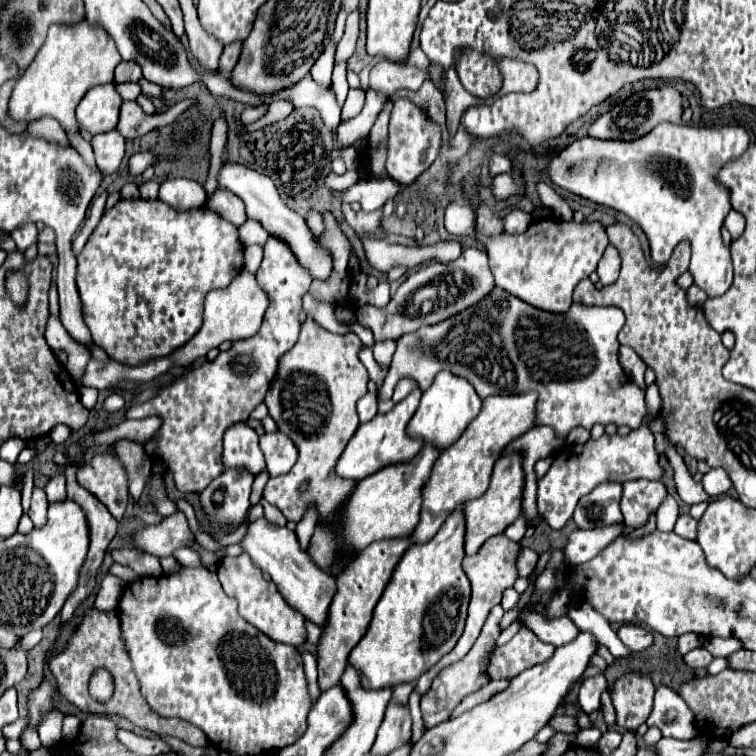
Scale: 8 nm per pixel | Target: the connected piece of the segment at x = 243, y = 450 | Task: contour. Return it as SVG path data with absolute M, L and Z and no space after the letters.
M245 421L227 427L223 435L223 465L225 469L243 467L253 475L265 469L263 453L259 449L259 435Z

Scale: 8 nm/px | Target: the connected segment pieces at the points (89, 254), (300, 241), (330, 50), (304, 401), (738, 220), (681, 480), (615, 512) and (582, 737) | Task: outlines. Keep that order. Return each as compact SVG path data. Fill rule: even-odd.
M119 199L115 203L115 207L105 211L99 225L91 233L89 241L85 243L83 251L77 255L77 261L79 261L79 265L77 265L77 287L79 287L81 301L83 301L83 317L85 317L89 331L91 331L93 341L99 347L103 347L109 357L113 357L125 365L139 365L139 363L149 361L157 355L173 353L177 347L185 345L199 331L205 295L211 289L227 287L233 281L233 277L239 275L239 271L243 269L243 261L245 261L243 251L245 251L245 247L239 239L239 227L235 227L233 223L227 223L225 219L219 219L219 215L215 215L215 211L211 211L207 207L199 207L199 209L191 209L191 211L175 211L171 205L167 205L159 199L155 199L155 201L151 201L151 199Z
M223 161L217 173L217 181L219 187L233 191L237 197L243 199L245 209L247 209L247 217L261 221L261 225L271 233L271 235L279 235L297 255L297 259L309 269L313 279L327 279L331 273L331 255L327 251L323 251L315 241L313 241L313 233L307 229L305 219L301 215L297 215L295 211L291 211L279 197L279 193L275 191L275 185L271 183L271 179L267 179L267 175L259 175L255 169L241 165L241 163L231 163L231 161Z
M329 43L325 47L325 53L315 61L313 69L311 69L311 77L315 83L319 83L321 87L329 87L331 85L331 71L333 71L333 57L335 57L335 45Z
M307 317L301 325L299 341L287 355L283 355L279 375L275 375L267 391L265 403L269 415L275 419L279 431L289 435L299 449L299 459L293 469L285 475L271 477L263 491L265 501L277 505L289 521L297 523L309 503L317 503L319 519L331 519L353 491L355 483L337 477L333 467L359 427L355 405L359 397L367 393L369 373L359 361L359 351L361 341L353 331L345 335L331 333L313 317ZM303 481L309 481L305 493L299 491Z
M731 211L731 213L727 215L727 219L725 219L725 227L729 229L731 237L737 239L737 237L743 233L743 229L745 229L745 219L743 219L743 215L741 215L739 211Z
M657 417L653 421L653 431L655 431L655 437L657 437L657 449L661 453L667 455L673 471L675 471L675 483L677 483L677 491L679 491L679 497L687 503L687 505L693 505L693 503L699 503L699 501L709 501L709 495L703 491L701 483L693 481L681 455L677 453L675 447L671 447L665 439L663 439L663 421L661 417Z
M601 483L591 493L579 499L573 519L579 529L603 527L609 523L621 523L623 515L619 511L621 485L619 483Z
M596 727L582 730L577 734L577 744L580 747L592 747L601 738L602 732Z

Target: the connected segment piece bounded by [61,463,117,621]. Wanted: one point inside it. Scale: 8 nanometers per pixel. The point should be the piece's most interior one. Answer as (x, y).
(102, 526)

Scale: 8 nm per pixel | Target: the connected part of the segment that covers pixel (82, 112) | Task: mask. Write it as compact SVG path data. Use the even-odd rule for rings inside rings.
M113 83L89 89L77 107L77 121L81 129L89 131L91 135L115 129L121 103L123 99L117 95Z

